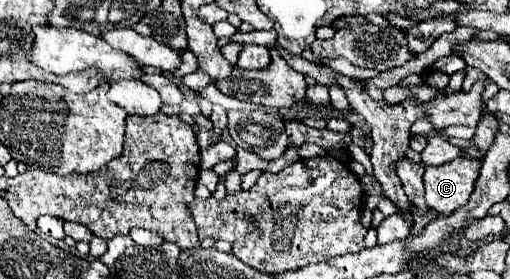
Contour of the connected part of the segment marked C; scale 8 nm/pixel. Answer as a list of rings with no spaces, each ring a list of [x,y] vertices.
[[[453,160],[443,166],[425,166],[425,200],[439,214],[451,214],[469,202],[479,176],[479,160]]]

